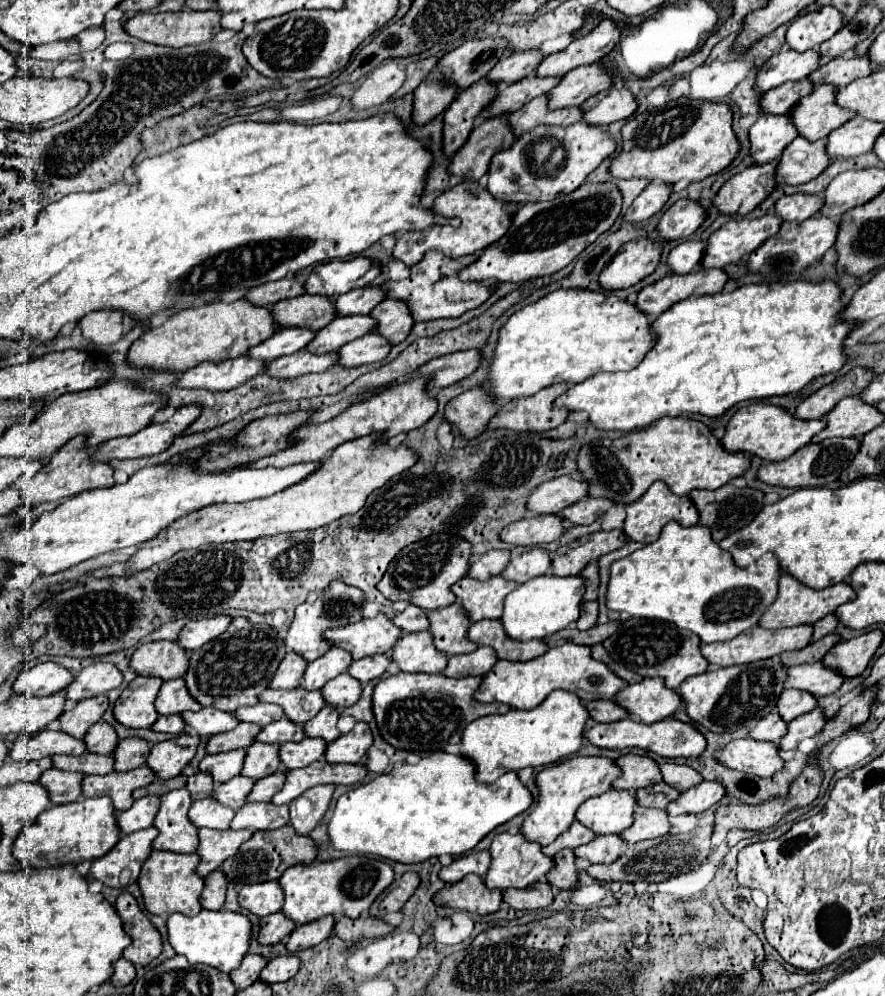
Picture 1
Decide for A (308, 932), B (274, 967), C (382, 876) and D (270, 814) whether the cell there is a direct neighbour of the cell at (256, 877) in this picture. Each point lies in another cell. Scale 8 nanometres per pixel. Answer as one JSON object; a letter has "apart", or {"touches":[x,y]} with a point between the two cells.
{"A":"apart","B":"apart","C":{"touches":[295,865]},"D":{"touches":[271,829]}}

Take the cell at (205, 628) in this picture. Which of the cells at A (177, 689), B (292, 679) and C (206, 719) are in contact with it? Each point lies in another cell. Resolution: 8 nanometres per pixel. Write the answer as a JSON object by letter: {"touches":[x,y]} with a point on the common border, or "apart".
{"A":"apart","B":"apart","C":"apart"}

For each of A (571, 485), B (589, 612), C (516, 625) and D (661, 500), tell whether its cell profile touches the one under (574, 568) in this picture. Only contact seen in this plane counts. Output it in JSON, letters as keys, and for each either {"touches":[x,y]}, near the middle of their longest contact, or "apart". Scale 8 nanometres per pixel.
{"A":"apart","B":"apart","C":{"touches":[563,576]},"D":{"touches":[623,533]}}

